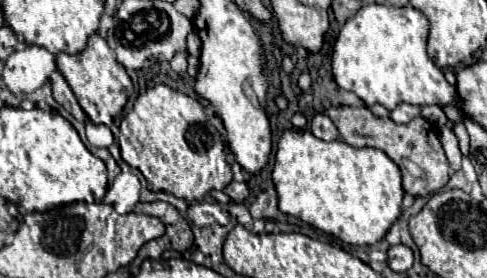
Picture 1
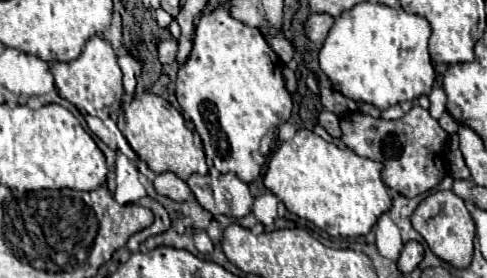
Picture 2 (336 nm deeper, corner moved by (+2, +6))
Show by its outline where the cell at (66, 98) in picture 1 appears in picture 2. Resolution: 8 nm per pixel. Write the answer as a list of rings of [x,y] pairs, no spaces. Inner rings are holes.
[[[85,114],[85,120],[89,124],[89,130],[99,136],[109,148],[123,152],[129,160],[137,160],[137,154],[133,152],[133,148],[129,145],[126,138],[118,129],[116,121],[111,118],[105,121],[99,120],[99,118],[93,118],[89,114]]]

